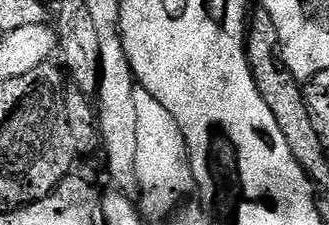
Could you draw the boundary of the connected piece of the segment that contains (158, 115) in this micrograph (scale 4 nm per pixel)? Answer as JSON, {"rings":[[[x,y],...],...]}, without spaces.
{"rings":[[[147,95],[137,96],[138,103],[138,179],[146,194],[172,205],[188,192],[193,192],[192,164],[188,161],[188,148],[178,123],[155,99]]]}

